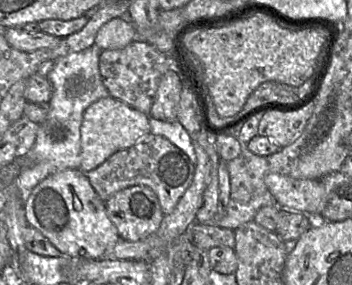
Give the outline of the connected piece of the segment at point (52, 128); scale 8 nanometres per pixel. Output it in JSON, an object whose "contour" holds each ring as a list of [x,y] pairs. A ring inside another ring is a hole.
{"contour":[[[95,44],[83,51],[74,52],[55,61],[54,68],[48,73],[53,92],[49,100],[49,112],[43,123],[40,124],[35,144],[24,159],[19,176],[17,177],[17,189],[22,201],[29,199],[33,189],[48,176],[65,169],[79,169],[81,163],[81,136],[80,127],[85,110],[101,98],[110,96],[105,87],[99,70],[100,50]]]}

